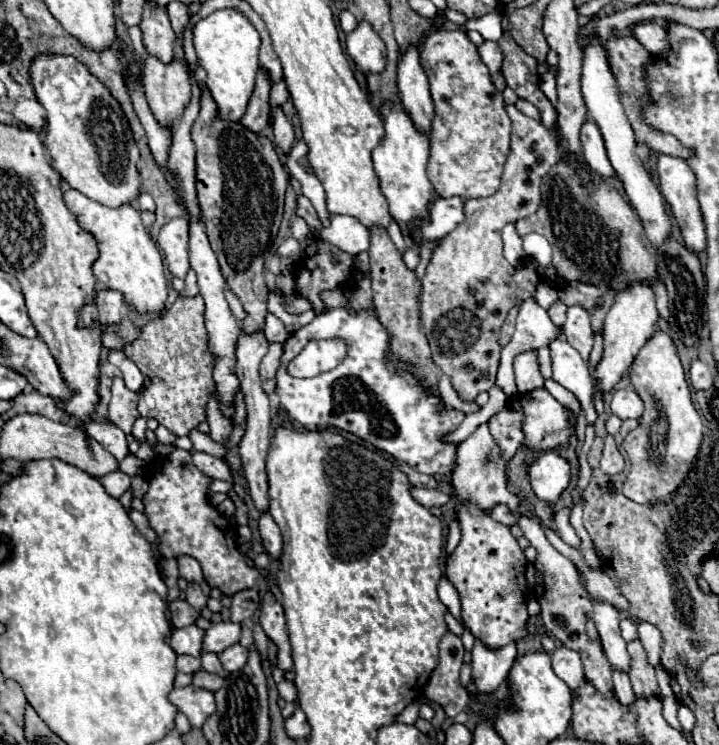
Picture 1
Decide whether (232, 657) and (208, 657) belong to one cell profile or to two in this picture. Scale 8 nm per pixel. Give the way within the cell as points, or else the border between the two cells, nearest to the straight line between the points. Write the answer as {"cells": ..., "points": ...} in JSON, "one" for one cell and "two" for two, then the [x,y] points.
{"cells":"two","points":[[219,655],[219,660],[221,661],[222,667],[228,673]]}

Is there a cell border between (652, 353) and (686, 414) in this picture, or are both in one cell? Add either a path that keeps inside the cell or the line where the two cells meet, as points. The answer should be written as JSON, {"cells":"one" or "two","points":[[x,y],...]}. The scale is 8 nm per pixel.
{"cells":"one","points":[[669,384]]}

